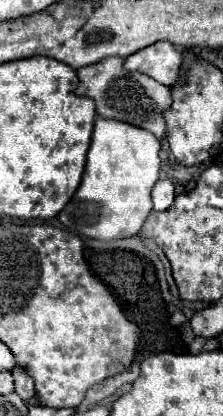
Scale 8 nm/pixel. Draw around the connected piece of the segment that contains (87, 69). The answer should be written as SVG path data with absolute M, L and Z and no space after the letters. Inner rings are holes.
M108 58L108 60L100 60L98 64L92 66L84 66L78 70L78 88L76 94L78 96L88 96L96 102L96 112L102 118L114 118L114 120L122 120L140 128L150 130L158 140L164 138L164 118L162 112L172 104L170 98L170 90L168 86L138 74L138 72L124 72L124 60L122 58Z

